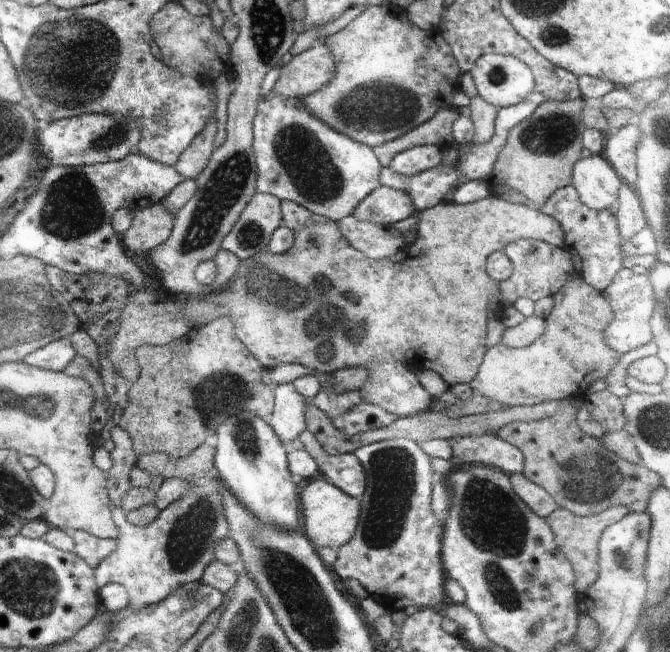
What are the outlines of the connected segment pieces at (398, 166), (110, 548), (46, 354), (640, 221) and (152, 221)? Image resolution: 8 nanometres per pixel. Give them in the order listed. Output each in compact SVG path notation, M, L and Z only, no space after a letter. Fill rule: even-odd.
M434 145L416 146L395 154L390 161L390 168L398 174L412 176L424 170L430 170L442 162L442 150Z
M84 530L70 531L74 540L74 550L80 558L83 558L93 569L95 569L106 556L112 554L118 542L112 538L98 538L94 534Z
M69 337L60 338L58 342L50 342L48 346L35 349L23 361L30 366L46 368L46 370L63 371L76 358L77 352Z
M623 182L618 189L614 214L622 240L630 240L634 234L647 225L639 196L633 186L626 182Z
M160 204L147 206L146 209L135 209L130 230L121 235L121 242L130 252L144 254L166 242L176 214L162 208Z

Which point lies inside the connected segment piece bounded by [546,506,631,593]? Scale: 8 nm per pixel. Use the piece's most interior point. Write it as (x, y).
(577, 538)

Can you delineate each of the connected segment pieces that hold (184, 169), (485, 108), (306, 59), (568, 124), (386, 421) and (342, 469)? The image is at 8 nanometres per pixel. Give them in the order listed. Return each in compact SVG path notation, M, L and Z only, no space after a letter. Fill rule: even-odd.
M216 114L208 120L204 130L198 134L188 148L178 158L176 162L176 172L186 179L195 179L210 162L210 158L215 149L215 134L218 130L218 120Z
M471 98L470 108L466 113L474 124L474 138L470 142L462 142L459 151L468 151L471 144L484 144L494 136L494 127L498 108L494 104L488 104L482 98Z
M313 44L282 66L273 90L286 98L303 99L328 86L334 78L334 58L328 46Z
M583 97L560 102L545 99L532 114L516 124L502 144L490 176L485 181L489 188L494 184L504 184L523 194L528 208L540 211L541 206L556 190L572 185L573 166L582 158L584 148L582 134L586 126L580 114L586 101Z
M371 403L355 404L346 414L332 419L332 426L348 436L362 434L366 430L390 426L397 416L386 412L382 406Z
M308 429L300 434L299 439L316 462L318 470L326 476L326 482L341 488L344 494L352 498L361 498L366 490L366 475L354 453L328 455L322 451L319 441Z

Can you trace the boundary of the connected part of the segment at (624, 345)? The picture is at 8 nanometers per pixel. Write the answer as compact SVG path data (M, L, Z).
M622 267L612 282L602 291L612 308L612 320L604 328L604 342L619 354L640 348L652 341L650 318L654 314L654 290L646 274L637 275L631 269Z

